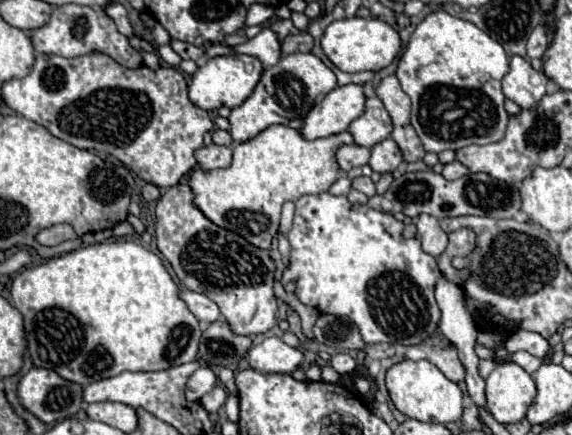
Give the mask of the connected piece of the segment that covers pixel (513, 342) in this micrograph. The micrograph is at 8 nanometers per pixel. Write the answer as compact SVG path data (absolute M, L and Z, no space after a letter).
M519 329L519 331L515 331L513 335L507 337L505 349L507 349L509 353L515 353L515 351L519 351L519 349L525 349L525 351L529 351L531 355L543 359L545 353L547 353L547 349L549 349L549 341L547 341L545 337L541 337L539 333Z

